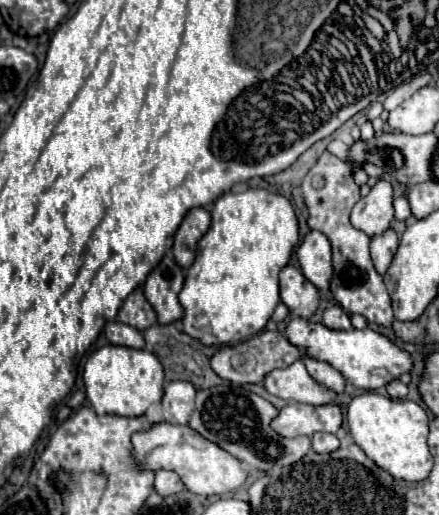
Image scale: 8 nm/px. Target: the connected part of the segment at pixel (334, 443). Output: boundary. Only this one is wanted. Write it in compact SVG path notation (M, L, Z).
M315 433L311 437L311 447L317 453L331 453L331 451L335 451L339 447L339 439L335 435L331 435L331 433Z

